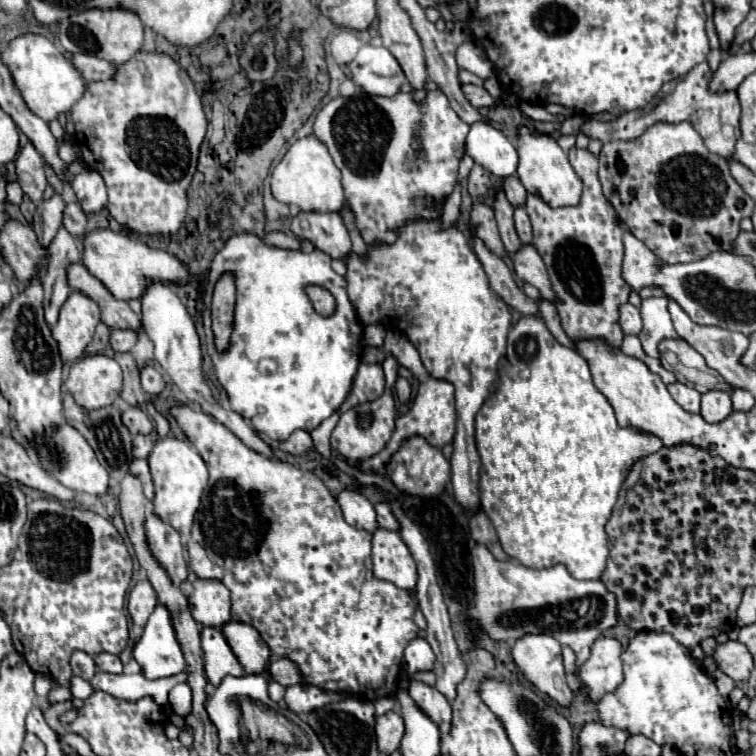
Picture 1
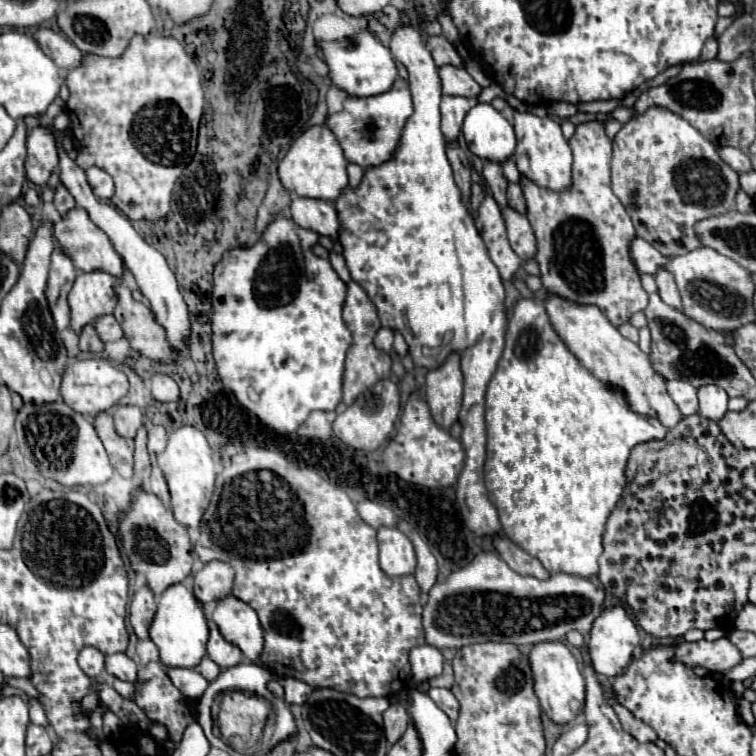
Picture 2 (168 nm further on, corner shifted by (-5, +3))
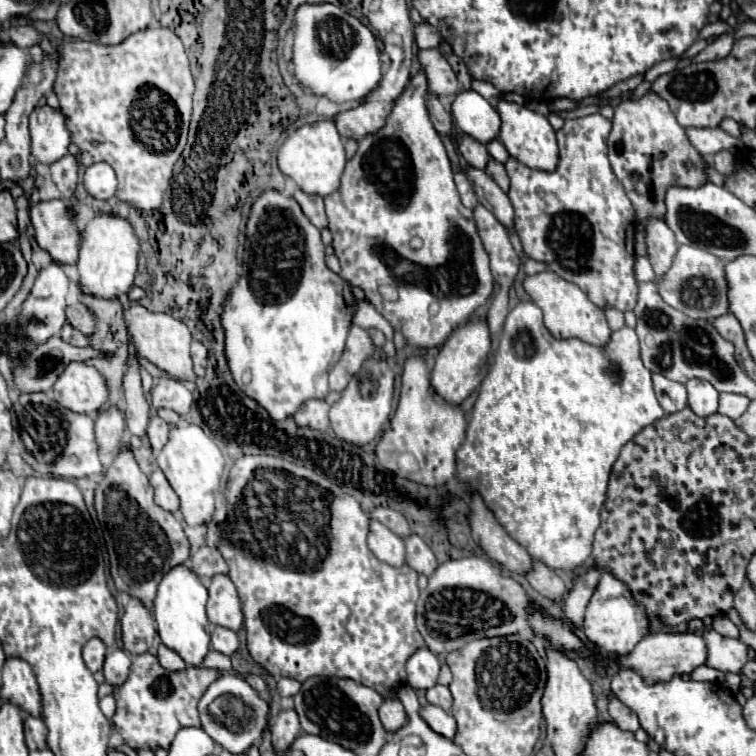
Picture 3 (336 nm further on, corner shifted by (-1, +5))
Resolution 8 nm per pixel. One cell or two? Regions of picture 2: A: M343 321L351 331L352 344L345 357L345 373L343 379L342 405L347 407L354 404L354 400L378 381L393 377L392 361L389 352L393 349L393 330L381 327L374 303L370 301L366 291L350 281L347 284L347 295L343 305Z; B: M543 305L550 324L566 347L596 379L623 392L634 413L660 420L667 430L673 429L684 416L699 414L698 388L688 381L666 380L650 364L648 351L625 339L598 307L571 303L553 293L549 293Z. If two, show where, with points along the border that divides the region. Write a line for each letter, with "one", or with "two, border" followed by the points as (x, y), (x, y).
A: two, border (380, 325), (372, 337), (372, 342), (376, 347), (388, 353)
B: two, border (667, 380), (665, 382), (667, 393), (684, 415)

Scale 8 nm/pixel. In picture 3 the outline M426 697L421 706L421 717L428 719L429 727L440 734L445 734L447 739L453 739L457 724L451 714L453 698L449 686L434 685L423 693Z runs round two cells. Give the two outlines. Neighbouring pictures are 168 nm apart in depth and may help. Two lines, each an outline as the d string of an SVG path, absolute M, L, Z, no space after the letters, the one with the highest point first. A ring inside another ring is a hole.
M434 685L434 687L425 691L423 696L426 697L425 703L437 705L444 711L451 712L453 698L449 686Z
M424 703L421 706L421 717L428 719L429 727L440 734L445 734L447 739L453 739L457 730L457 724L451 712L437 705Z

